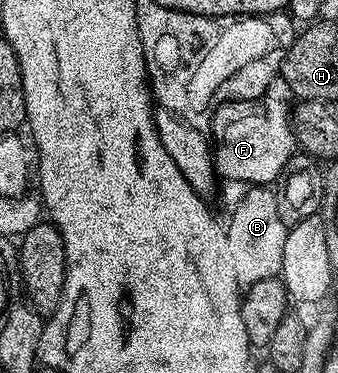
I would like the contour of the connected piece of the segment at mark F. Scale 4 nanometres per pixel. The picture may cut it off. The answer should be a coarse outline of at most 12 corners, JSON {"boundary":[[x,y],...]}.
{"boundary":[[278,97],[226,101],[214,113],[219,178],[277,182],[295,156]]}

